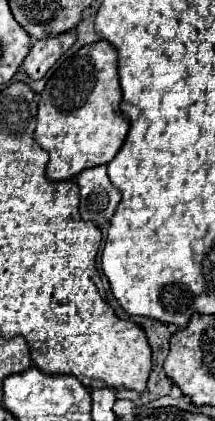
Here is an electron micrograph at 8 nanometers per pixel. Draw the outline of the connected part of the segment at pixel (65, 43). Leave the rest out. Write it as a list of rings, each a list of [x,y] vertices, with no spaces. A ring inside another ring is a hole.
[[[76,30],[58,34],[58,36],[48,36],[44,40],[38,40],[26,60],[22,62],[22,70],[32,78],[40,80],[44,74],[54,66],[54,62],[76,42]]]

